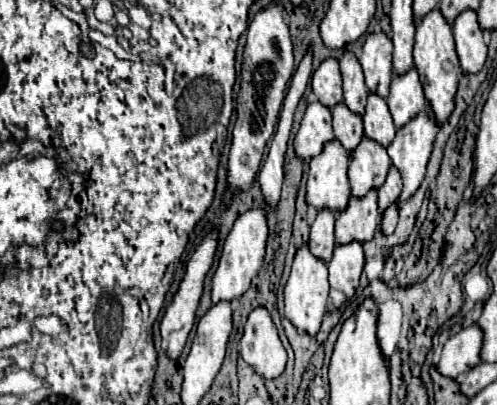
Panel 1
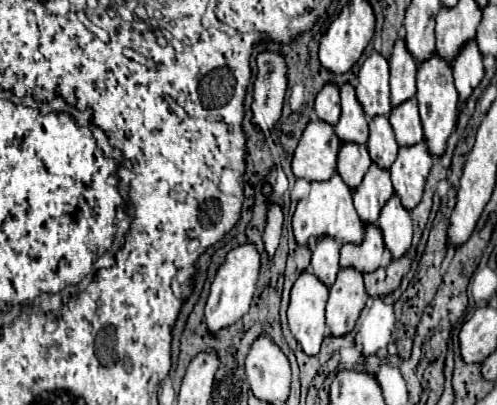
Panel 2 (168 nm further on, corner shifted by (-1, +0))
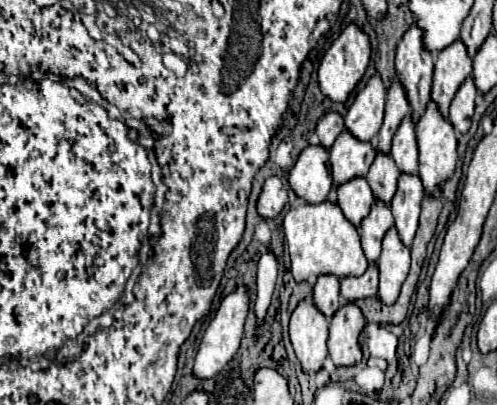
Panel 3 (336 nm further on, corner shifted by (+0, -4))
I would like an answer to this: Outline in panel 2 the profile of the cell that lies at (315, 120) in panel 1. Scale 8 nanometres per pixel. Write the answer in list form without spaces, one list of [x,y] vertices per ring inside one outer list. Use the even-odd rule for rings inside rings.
[[[321,119],[309,121],[309,125],[303,131],[303,137],[295,149],[293,155],[293,173],[295,177],[303,177],[307,181],[325,181],[335,173],[337,163],[337,151],[339,151],[339,139],[335,139],[335,129],[329,123],[323,123]]]

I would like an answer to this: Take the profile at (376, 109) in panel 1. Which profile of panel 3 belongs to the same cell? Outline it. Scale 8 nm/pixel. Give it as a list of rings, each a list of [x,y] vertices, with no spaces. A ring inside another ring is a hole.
[[[376,155],[366,181],[370,183],[370,189],[374,193],[374,199],[382,199],[382,203],[390,205],[396,185],[398,185],[398,167],[390,155]]]

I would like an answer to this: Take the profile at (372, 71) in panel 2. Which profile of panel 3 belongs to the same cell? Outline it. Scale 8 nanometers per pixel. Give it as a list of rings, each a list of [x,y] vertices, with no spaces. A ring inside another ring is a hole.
[[[374,75],[368,85],[356,95],[354,103],[348,109],[348,115],[344,117],[346,129],[350,135],[354,135],[358,141],[372,141],[382,125],[386,105],[386,89],[378,75]]]

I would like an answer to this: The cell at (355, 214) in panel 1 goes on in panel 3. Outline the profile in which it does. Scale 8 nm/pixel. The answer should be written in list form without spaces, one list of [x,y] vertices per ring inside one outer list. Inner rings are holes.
[[[368,267],[368,271],[362,277],[344,277],[340,281],[340,295],[344,299],[358,301],[358,299],[370,299],[378,295],[378,269]]]

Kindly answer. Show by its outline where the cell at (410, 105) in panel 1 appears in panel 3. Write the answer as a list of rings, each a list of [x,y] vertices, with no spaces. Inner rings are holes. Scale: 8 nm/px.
[[[410,115],[404,117],[404,121],[400,123],[392,141],[390,155],[398,165],[400,173],[408,173],[408,175],[418,173],[418,147],[416,147],[416,133]]]

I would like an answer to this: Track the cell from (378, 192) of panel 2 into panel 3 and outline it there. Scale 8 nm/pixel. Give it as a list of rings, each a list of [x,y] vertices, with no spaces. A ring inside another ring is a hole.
[[[376,201],[372,205],[370,215],[360,225],[362,251],[364,251],[370,265],[374,265],[378,261],[378,255],[382,251],[382,239],[392,225],[394,225],[394,219],[392,219],[390,207],[384,205],[382,201]]]

